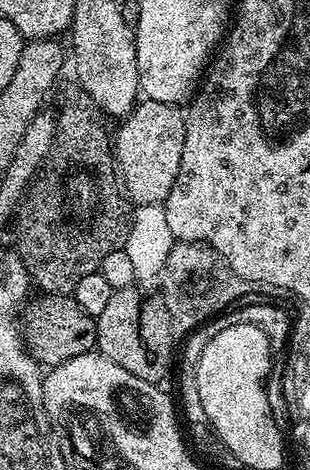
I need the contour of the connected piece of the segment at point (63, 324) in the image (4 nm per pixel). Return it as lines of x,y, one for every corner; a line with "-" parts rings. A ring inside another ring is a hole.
66,294
39,297
33,297
23,307
22,333
28,353
41,367
51,368
66,360
74,360
74,356
91,354
96,350
96,320
78,308
75,298

